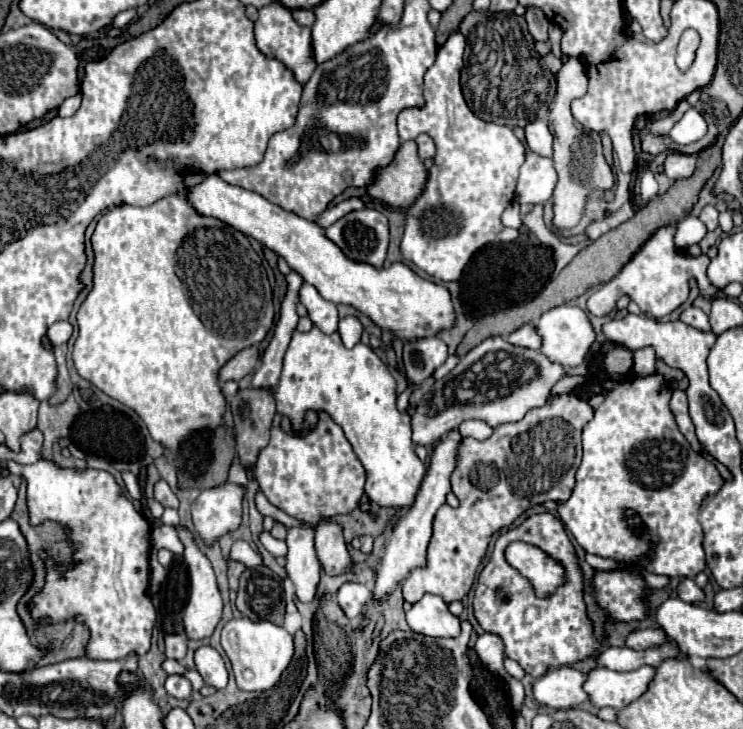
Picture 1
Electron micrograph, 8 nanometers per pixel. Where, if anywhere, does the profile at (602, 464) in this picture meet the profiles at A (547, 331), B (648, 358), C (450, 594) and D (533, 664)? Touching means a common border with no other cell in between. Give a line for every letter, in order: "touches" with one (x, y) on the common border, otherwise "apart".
A: apart
B: touches (642, 375)
C: touches (579, 463)
D: touches (563, 523)

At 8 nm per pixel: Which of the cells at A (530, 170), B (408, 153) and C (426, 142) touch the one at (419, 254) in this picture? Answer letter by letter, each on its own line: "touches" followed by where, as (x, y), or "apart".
A: touches (518, 172)
B: touches (422, 192)
C: touches (432, 139)

